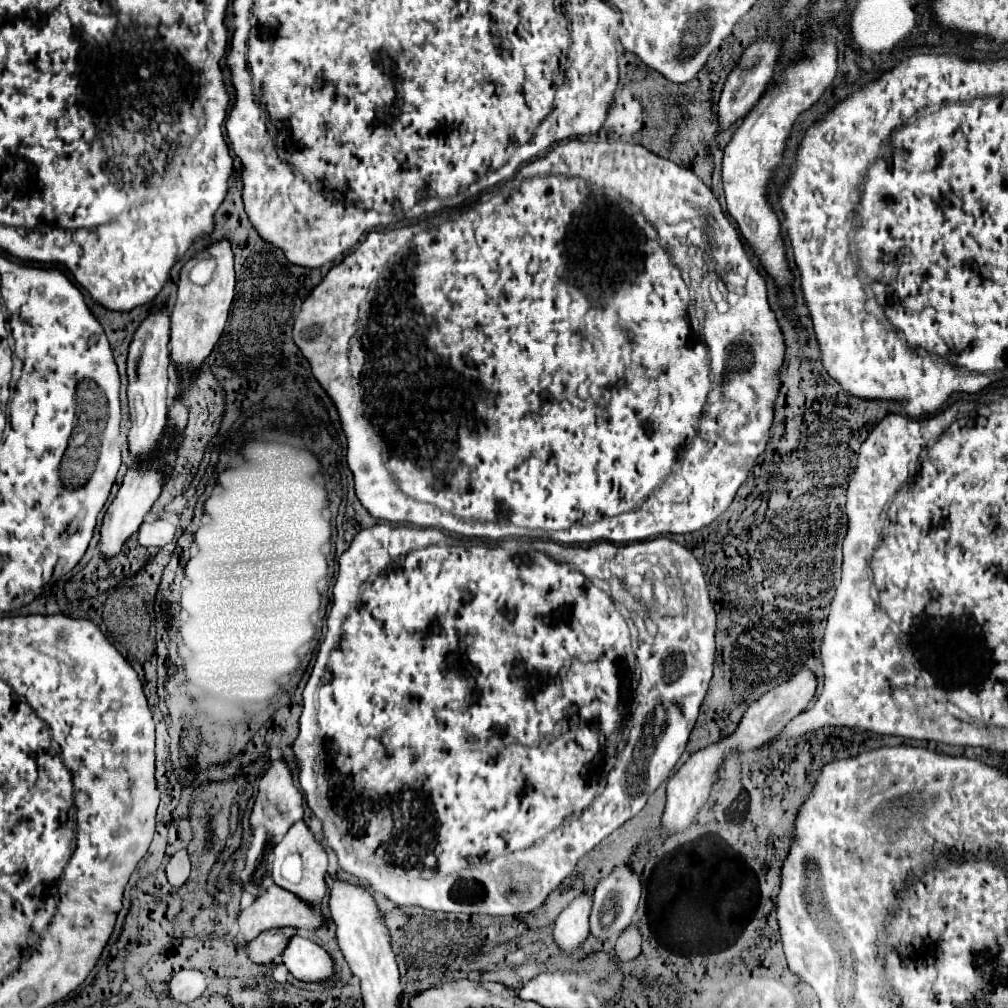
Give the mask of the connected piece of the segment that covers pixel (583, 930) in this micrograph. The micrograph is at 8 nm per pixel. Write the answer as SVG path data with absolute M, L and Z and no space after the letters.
M579 896L555 920L553 938L563 954L575 954L589 936L591 898Z

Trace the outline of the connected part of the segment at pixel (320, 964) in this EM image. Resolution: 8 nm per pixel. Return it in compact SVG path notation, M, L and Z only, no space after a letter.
M303 936L291 938L283 952L283 964L297 980L303 982L325 982L335 976L331 954Z

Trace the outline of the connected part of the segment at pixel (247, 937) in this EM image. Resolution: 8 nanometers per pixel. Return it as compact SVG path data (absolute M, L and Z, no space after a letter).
M271 884L263 896L259 896L251 906L247 906L239 912L239 932L233 938L233 942L235 942L237 950L247 950L249 942L255 940L265 930L283 928L283 926L295 926L299 930L313 930L313 928L319 928L321 922L323 922L323 916L319 910L311 908L309 904L299 900L295 894L291 894L289 890L285 890L277 884Z

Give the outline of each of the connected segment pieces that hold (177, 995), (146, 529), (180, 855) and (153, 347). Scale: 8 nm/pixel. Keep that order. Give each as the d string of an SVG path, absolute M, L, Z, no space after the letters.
M181 970L169 980L169 994L179 1004L191 1004L207 988L207 978L199 970Z
M157 518L153 522L143 522L139 528L139 544L141 546L167 546L175 536L175 526L163 518Z
M179 850L175 856L171 856L169 864L167 864L167 880L173 888L183 888L189 880L189 874L191 874L191 862L189 862L189 856L187 856L187 850Z
M163 304L157 310L151 310L145 320L141 320L139 328L133 334L127 356L127 400L129 400L129 454L131 460L137 460L141 452L149 452L153 444L157 444L157 436L161 436L161 428L165 428L167 420L167 388L169 388L169 310Z

